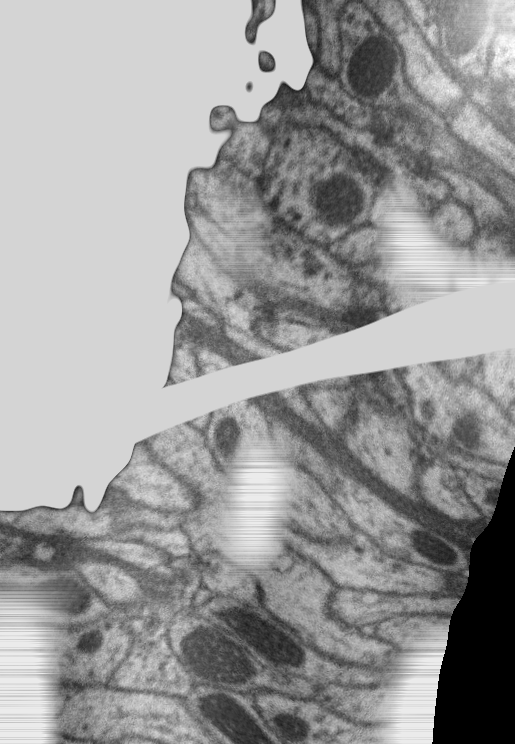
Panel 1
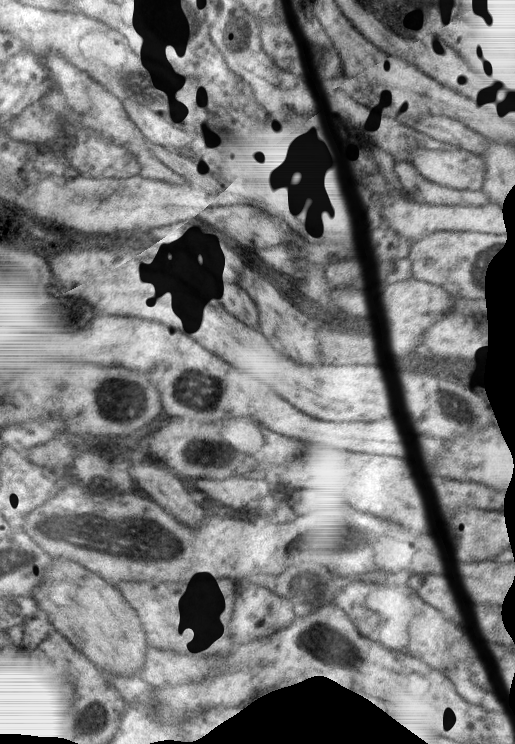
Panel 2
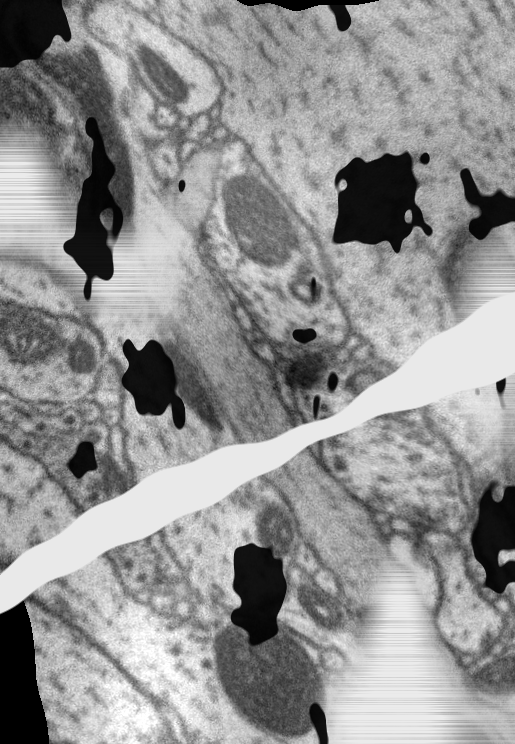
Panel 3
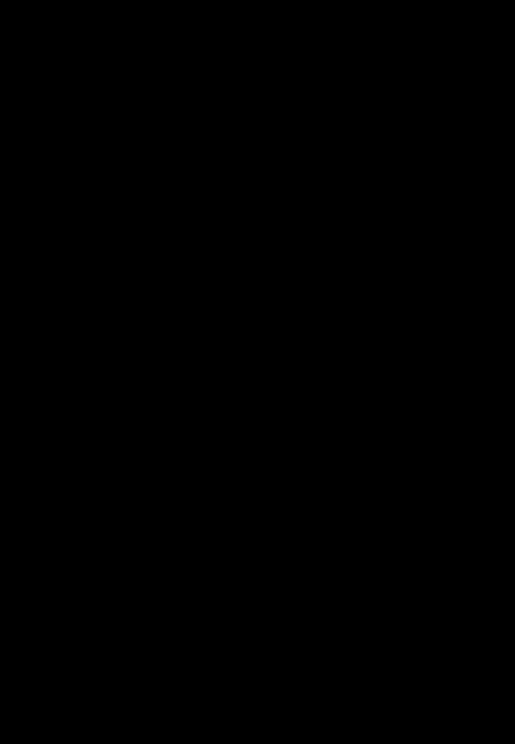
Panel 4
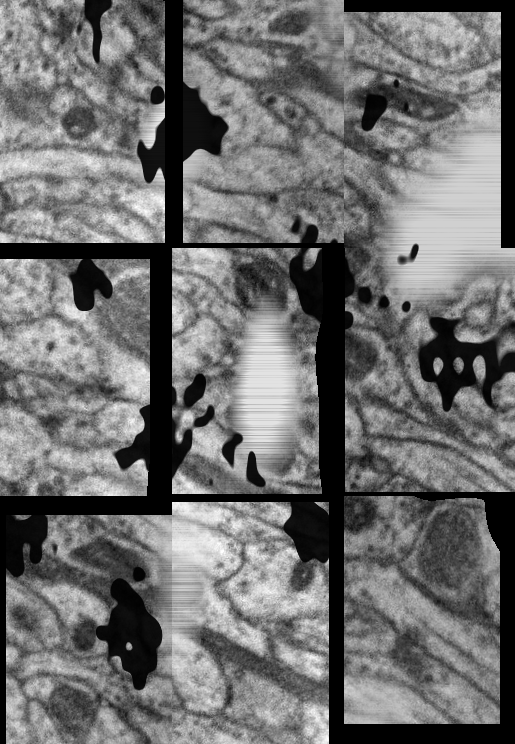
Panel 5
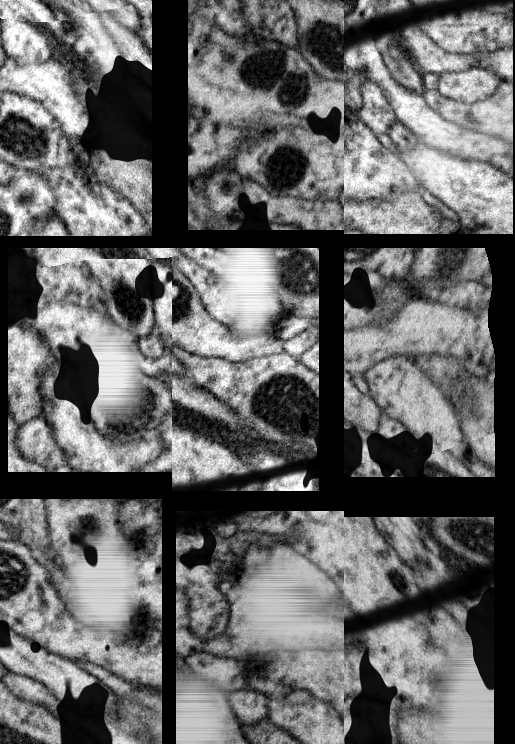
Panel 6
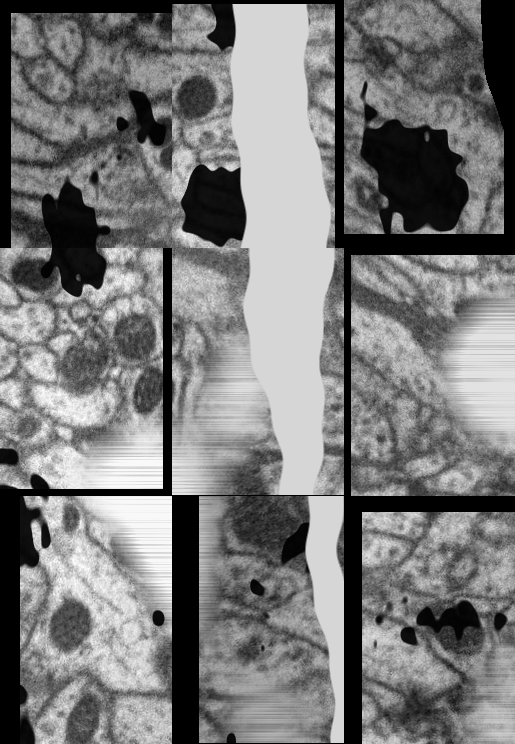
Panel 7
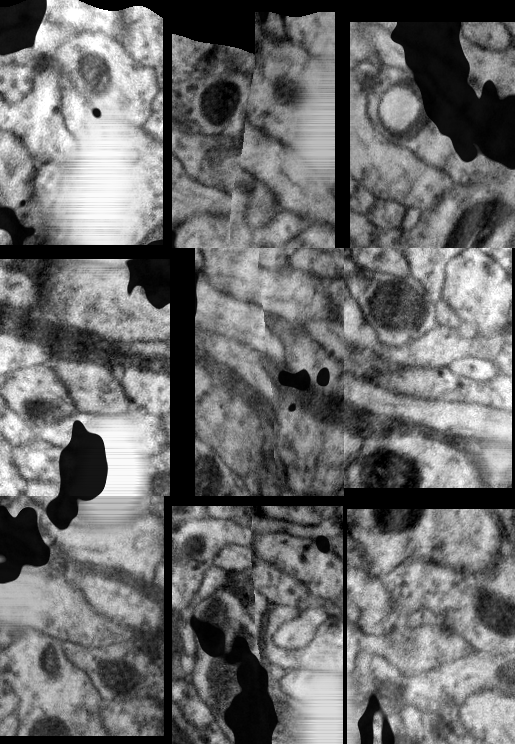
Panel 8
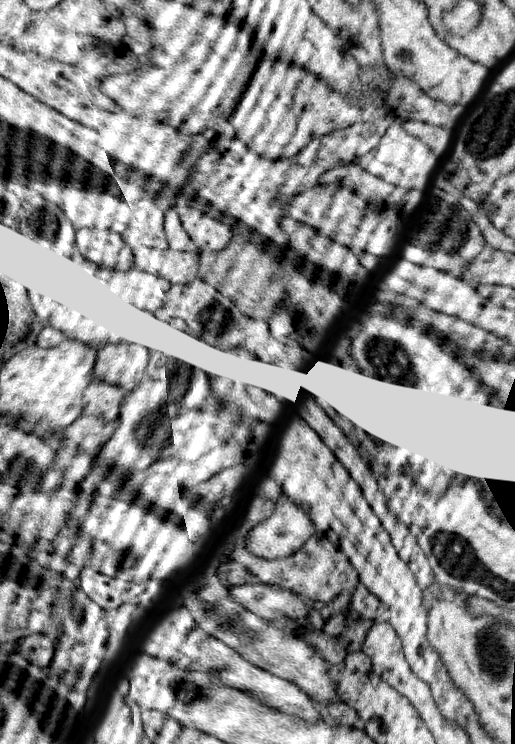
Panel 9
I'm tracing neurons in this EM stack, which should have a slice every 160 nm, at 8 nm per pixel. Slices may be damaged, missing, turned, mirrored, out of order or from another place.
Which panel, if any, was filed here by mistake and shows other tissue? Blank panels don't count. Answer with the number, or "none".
3

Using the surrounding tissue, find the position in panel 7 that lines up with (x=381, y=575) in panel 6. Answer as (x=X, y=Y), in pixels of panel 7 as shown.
(x=56, y=503)

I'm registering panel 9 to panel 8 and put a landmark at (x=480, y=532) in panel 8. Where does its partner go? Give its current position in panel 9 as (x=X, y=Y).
(x=446, y=490)

